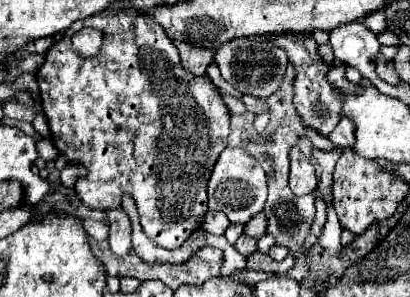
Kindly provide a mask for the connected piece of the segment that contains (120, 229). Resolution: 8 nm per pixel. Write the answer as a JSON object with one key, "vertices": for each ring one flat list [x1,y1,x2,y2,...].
{"vertices":[[112,209,106,213,108,213,108,223,110,223,110,235,108,235,110,251,114,251,114,255,128,255,132,249,132,243,130,243,132,225,130,225,128,215,122,209]]}

